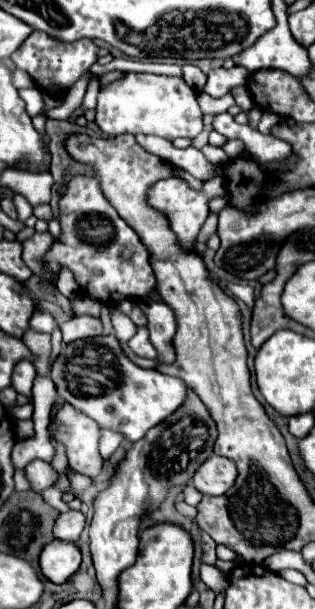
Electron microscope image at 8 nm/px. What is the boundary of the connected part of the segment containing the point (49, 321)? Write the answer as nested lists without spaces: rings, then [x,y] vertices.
[[[31,292],[29,293],[36,301],[36,307],[35,307],[34,313],[29,321],[30,327],[32,329],[35,329],[44,333],[52,334],[53,330],[55,329],[55,326],[57,326],[55,320],[47,312],[41,311],[39,309],[39,303],[37,299],[34,297],[34,295]]]

